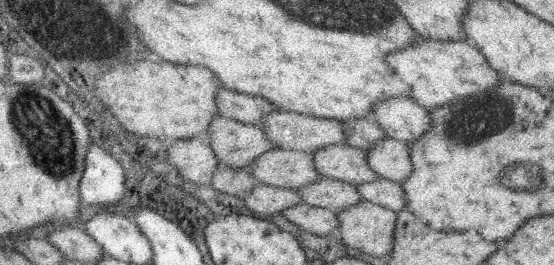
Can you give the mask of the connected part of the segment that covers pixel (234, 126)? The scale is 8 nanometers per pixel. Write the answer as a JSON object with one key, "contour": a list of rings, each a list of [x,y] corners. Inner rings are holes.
{"contour":[[[215,114],[205,134],[215,151],[217,162],[238,170],[247,169],[258,156],[279,148],[260,124],[248,124]]]}

